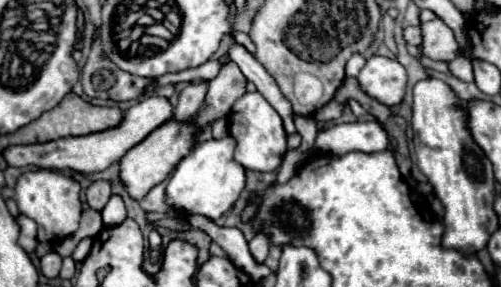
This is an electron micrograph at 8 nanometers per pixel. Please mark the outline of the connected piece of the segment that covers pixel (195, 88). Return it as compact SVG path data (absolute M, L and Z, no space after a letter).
M201 81L201 83L189 83L181 93L179 93L179 103L175 107L175 121L179 123L187 123L189 117L193 117L203 99L205 99L205 93L207 93L207 81Z

